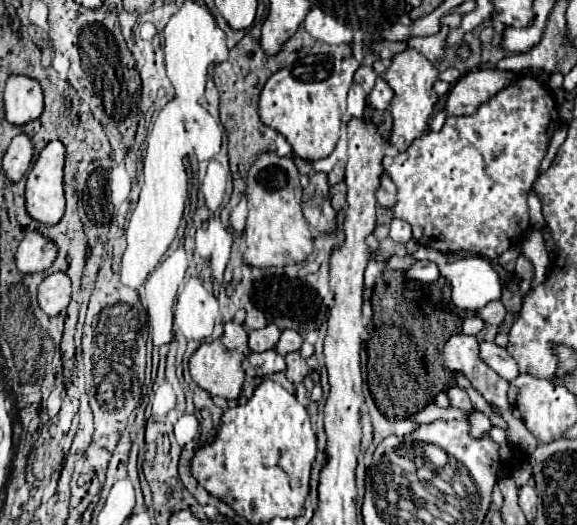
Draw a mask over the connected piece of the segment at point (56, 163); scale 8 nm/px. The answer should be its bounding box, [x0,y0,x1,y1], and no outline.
[27,140,65,224]

